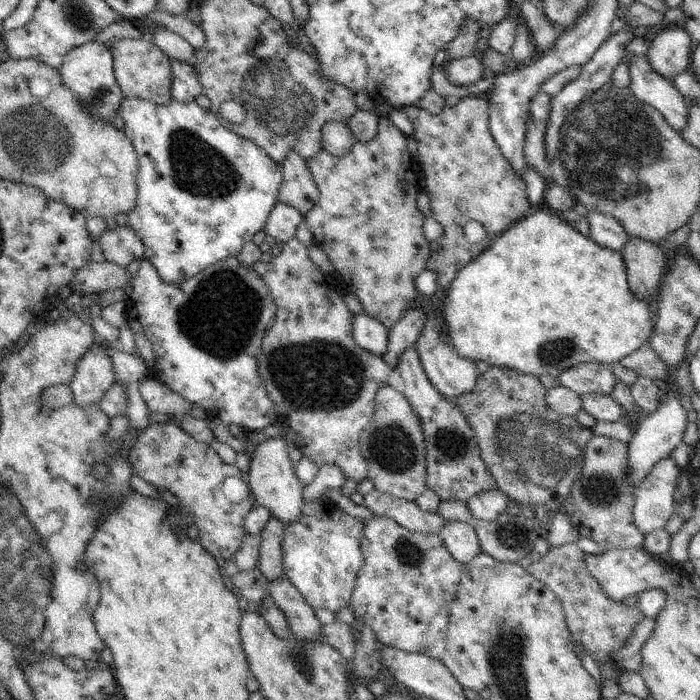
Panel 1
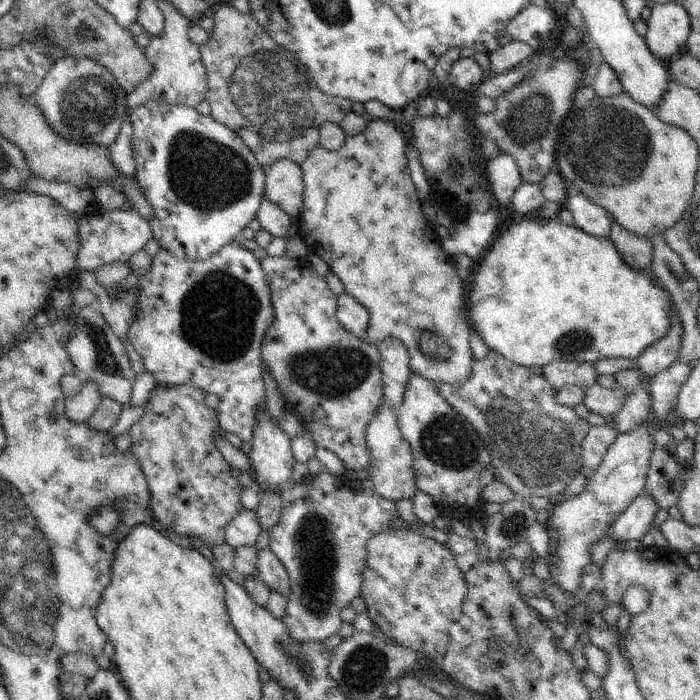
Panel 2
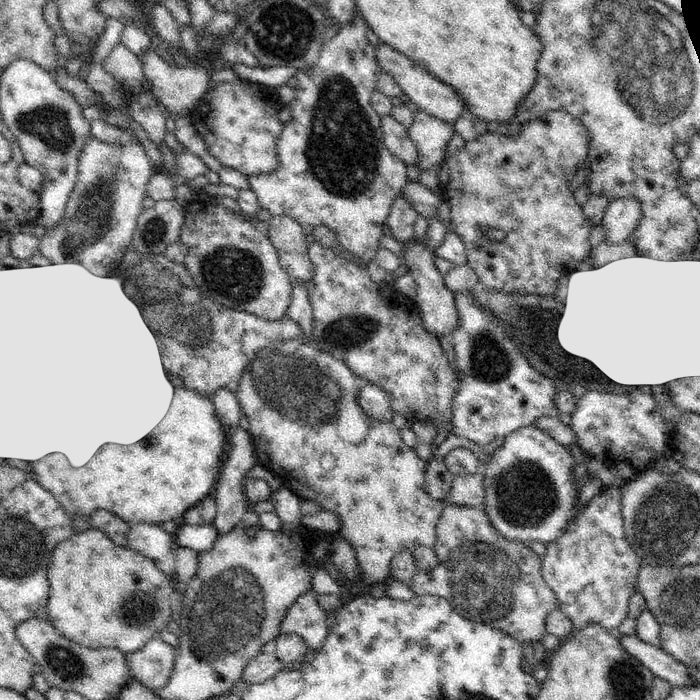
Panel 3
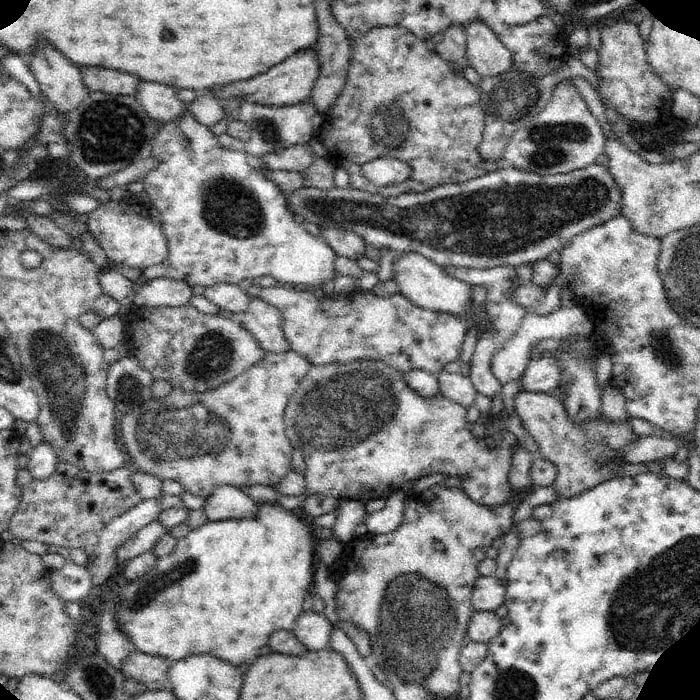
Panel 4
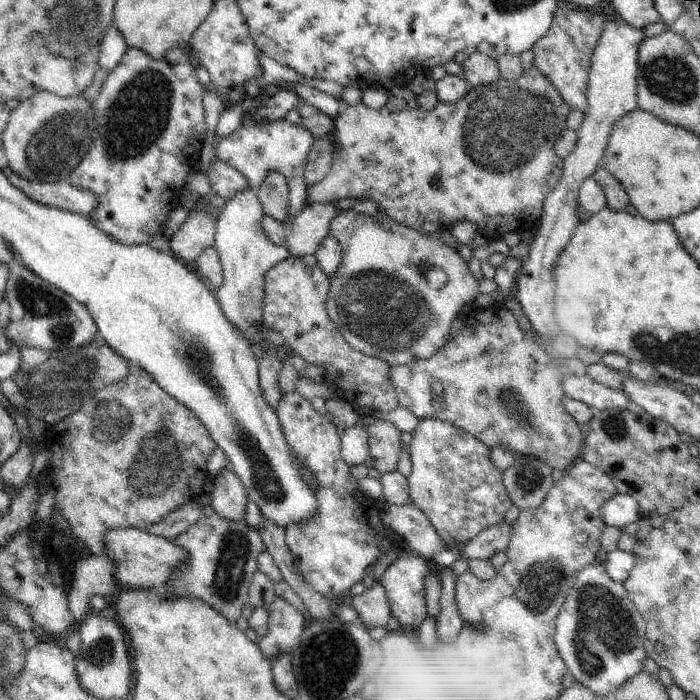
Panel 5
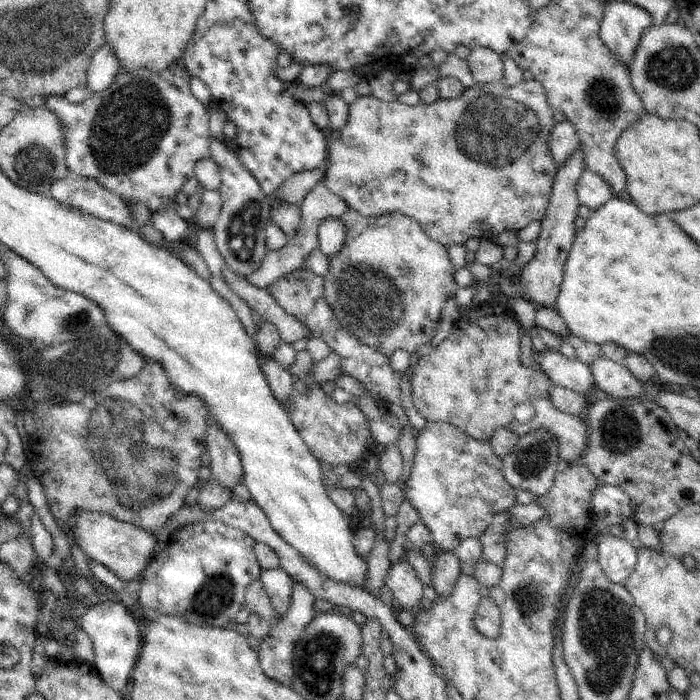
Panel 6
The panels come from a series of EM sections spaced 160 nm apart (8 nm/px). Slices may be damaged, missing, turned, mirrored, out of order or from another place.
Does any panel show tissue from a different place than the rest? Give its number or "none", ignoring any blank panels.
none

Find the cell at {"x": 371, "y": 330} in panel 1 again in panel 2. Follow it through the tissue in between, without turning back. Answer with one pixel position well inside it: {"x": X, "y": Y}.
{"x": 354, "y": 317}

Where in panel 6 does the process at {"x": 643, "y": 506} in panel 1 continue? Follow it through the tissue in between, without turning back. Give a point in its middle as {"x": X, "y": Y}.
{"x": 603, "y": 636}

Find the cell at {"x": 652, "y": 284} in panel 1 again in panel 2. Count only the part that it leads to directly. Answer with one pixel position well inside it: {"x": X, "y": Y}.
{"x": 638, "y": 251}

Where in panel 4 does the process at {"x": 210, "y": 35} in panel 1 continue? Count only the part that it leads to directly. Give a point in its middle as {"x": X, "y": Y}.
{"x": 585, "y": 454}

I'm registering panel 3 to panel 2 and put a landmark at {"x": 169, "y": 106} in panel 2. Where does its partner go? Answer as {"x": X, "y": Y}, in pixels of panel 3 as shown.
{"x": 578, "y": 550}

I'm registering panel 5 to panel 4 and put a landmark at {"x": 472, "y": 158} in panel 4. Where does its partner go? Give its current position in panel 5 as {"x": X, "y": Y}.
{"x": 124, "y": 379}

